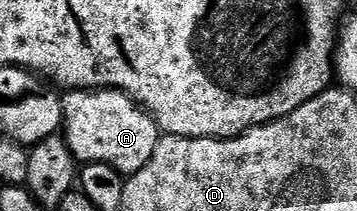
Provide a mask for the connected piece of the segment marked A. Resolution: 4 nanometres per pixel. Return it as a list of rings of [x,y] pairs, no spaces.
[[[101,89],[98,91],[70,91],[61,98],[61,113],[63,115],[62,134],[68,142],[70,153],[77,164],[105,163],[125,177],[141,171],[154,157],[154,149],[162,137],[162,132],[156,126],[155,119],[122,91]]]

